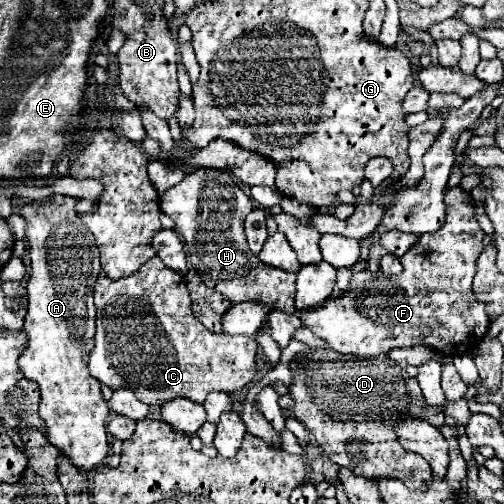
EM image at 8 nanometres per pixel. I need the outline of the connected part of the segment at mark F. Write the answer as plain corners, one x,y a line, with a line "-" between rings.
458,186
446,192
446,222
440,230
420,236
418,244
410,248
400,262
404,266
404,272
400,276
384,276
382,272
358,272
352,276
350,286
342,296
338,296
332,302
326,302
322,308
316,308
312,312
300,312
300,318
304,326
308,326
314,336
326,340
332,350
352,356
380,356
388,354
392,348
402,346
416,346
424,344
438,354
444,356
464,356
472,348
480,344
484,338
490,320
486,314
486,304
474,298
472,290
472,278
474,278
474,262
478,258
478,252
482,252
482,228
478,226
472,208
468,206
470,196
462,192

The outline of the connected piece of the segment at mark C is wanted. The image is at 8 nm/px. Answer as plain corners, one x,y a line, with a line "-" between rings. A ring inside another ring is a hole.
158,256
150,258
138,272
128,278
112,280
100,274
94,286
94,304
98,314
94,348
88,358
90,374
110,388
130,388
138,400
148,406
162,406
174,398
202,402
212,390
234,392
244,388
256,374
258,344
254,336
226,336
202,328
202,324
198,324
198,320
192,316
184,276
164,266

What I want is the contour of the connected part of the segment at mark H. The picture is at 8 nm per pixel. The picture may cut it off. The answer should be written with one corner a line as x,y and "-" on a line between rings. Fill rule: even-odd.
198,168
186,174
180,184
160,196
160,208
174,220
176,232
186,244
190,270
198,272
208,288
228,298
232,306
256,302
272,310
296,314
296,274
272,268
250,252
244,236
244,218
254,208
254,202
228,172

